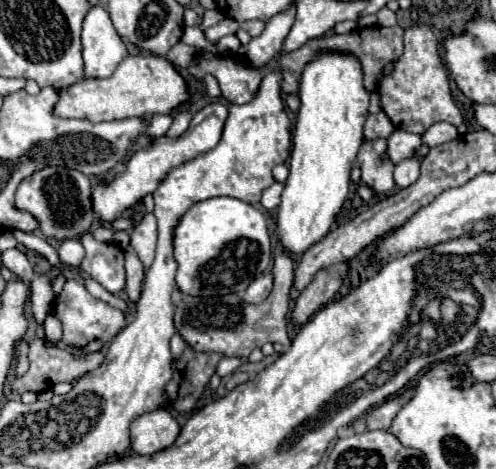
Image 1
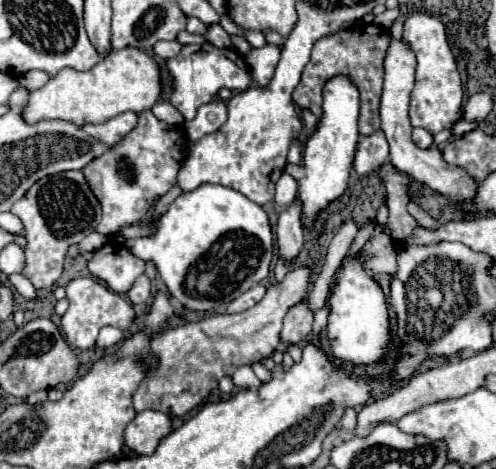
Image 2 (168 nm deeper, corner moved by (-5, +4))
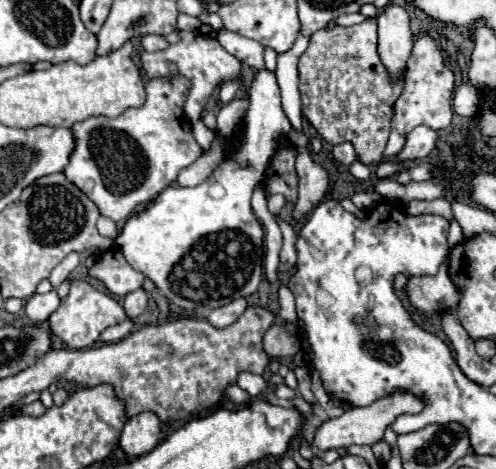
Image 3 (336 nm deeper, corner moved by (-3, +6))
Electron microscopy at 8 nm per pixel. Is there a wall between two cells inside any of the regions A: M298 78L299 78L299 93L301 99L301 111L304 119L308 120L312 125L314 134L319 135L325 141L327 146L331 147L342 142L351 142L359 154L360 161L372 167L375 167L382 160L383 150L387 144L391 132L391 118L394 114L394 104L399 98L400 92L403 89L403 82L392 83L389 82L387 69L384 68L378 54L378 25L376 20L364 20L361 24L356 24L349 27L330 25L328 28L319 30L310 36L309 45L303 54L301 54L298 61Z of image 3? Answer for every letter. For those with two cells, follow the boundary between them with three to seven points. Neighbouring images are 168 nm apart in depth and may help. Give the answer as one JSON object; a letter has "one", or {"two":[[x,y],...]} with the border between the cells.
{"A":"one"}

